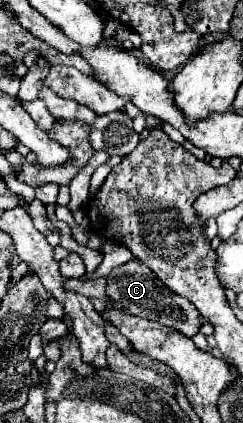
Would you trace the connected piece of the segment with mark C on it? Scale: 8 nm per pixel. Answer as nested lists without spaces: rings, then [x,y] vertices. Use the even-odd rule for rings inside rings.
[[[132,259],[132,261],[112,269],[108,279],[110,279],[110,289],[108,289],[110,299],[114,303],[118,303],[124,311],[128,311],[130,315],[154,319],[166,327],[174,327],[176,331],[180,331],[186,337],[192,337],[194,333],[200,331],[200,325],[204,323],[204,319],[200,317],[198,309],[188,299],[184,299],[184,297],[172,293],[168,287],[164,287],[164,283],[144,263],[138,263],[138,259]]]

